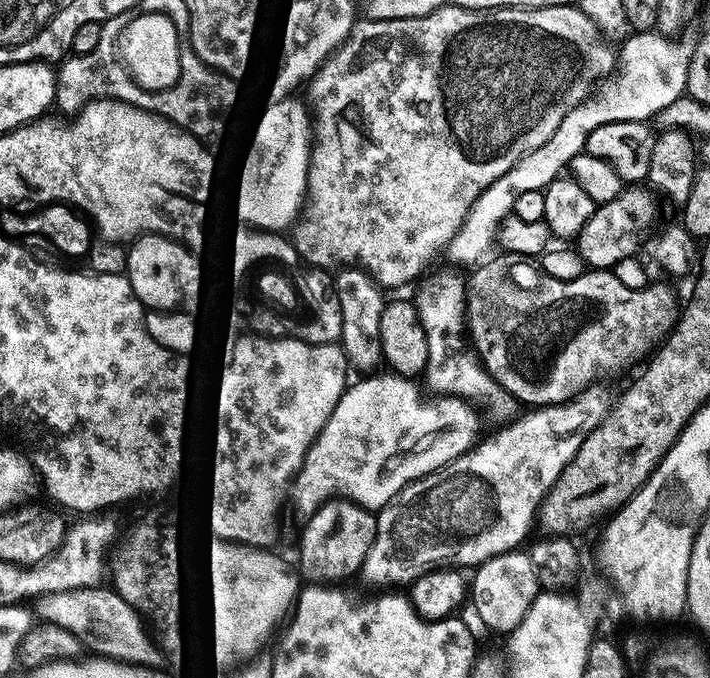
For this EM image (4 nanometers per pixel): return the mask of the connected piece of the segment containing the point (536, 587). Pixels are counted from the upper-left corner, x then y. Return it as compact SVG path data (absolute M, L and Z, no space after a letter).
M513 549L488 559L475 569L470 582L470 602L479 618L488 628L496 632L510 634L522 622L542 590L539 571L531 561L529 553L521 549Z

